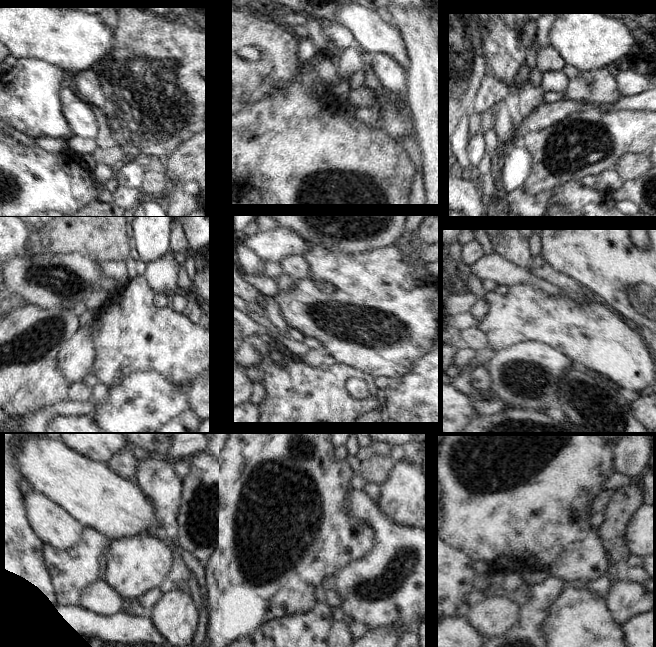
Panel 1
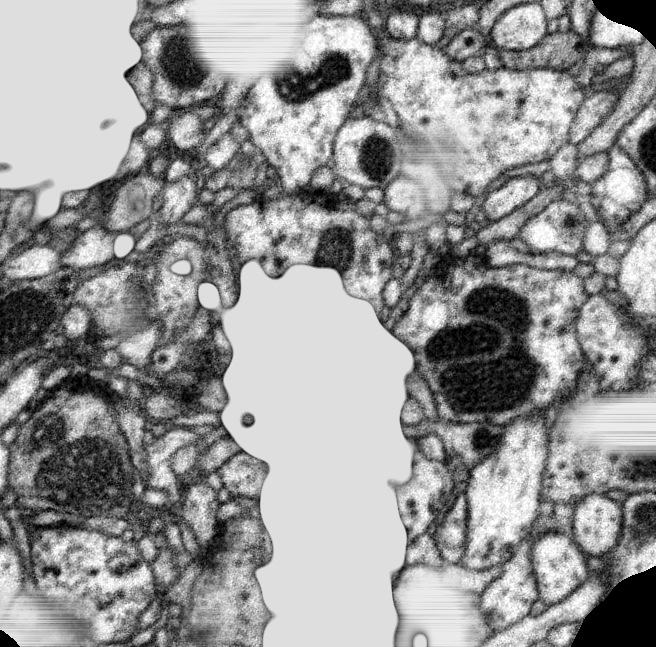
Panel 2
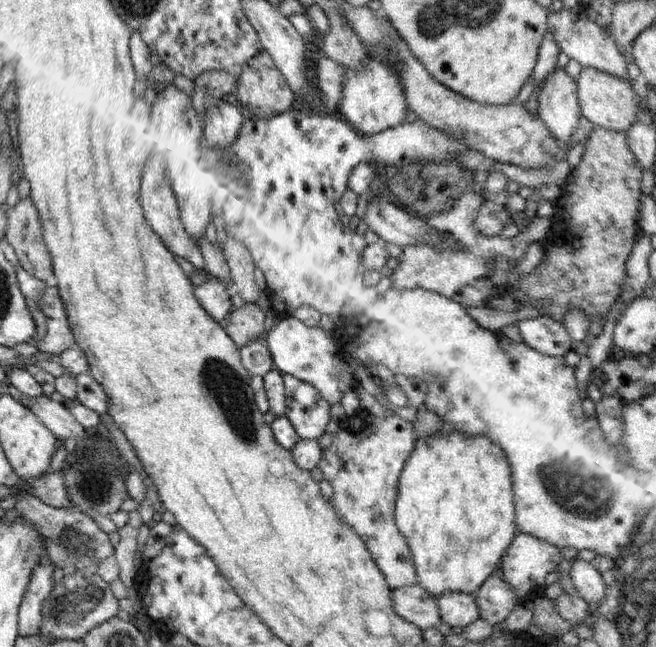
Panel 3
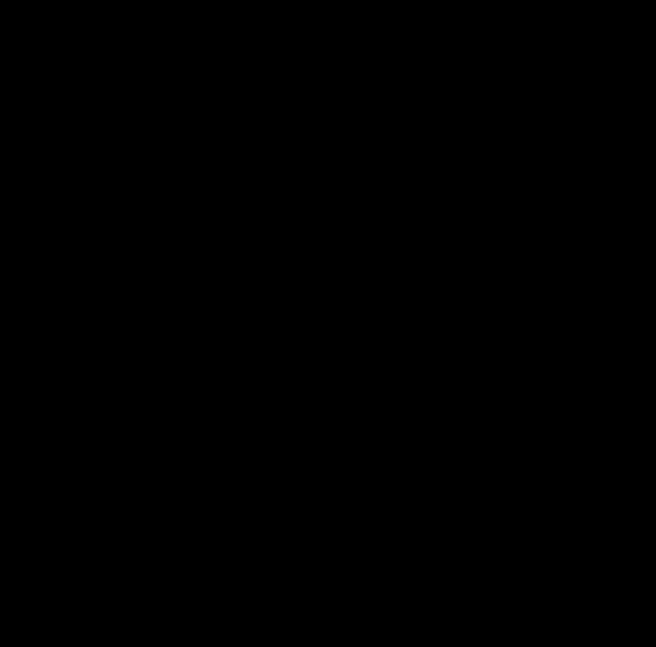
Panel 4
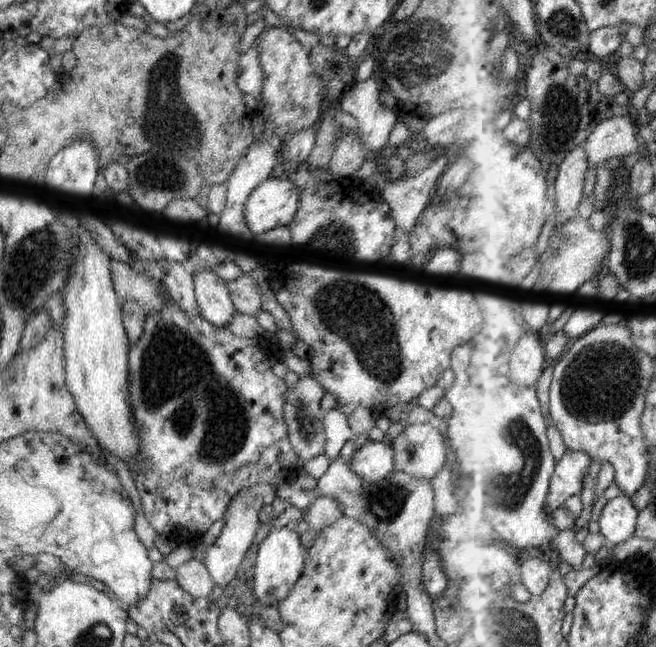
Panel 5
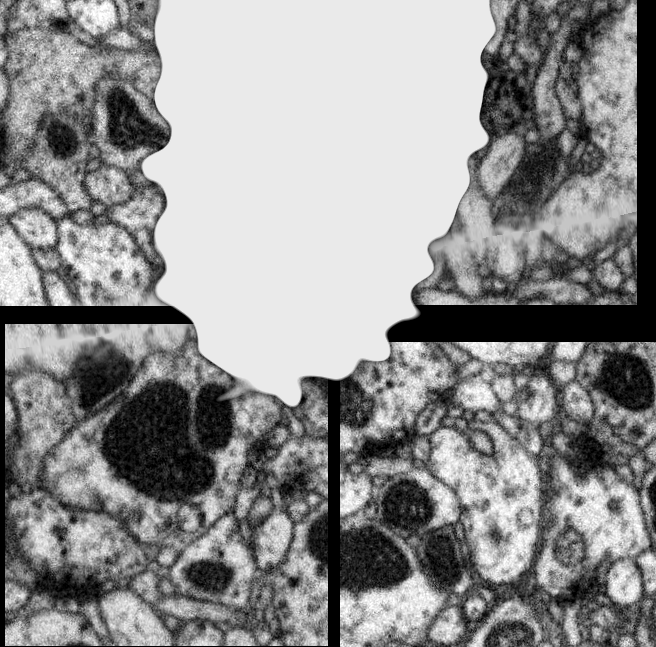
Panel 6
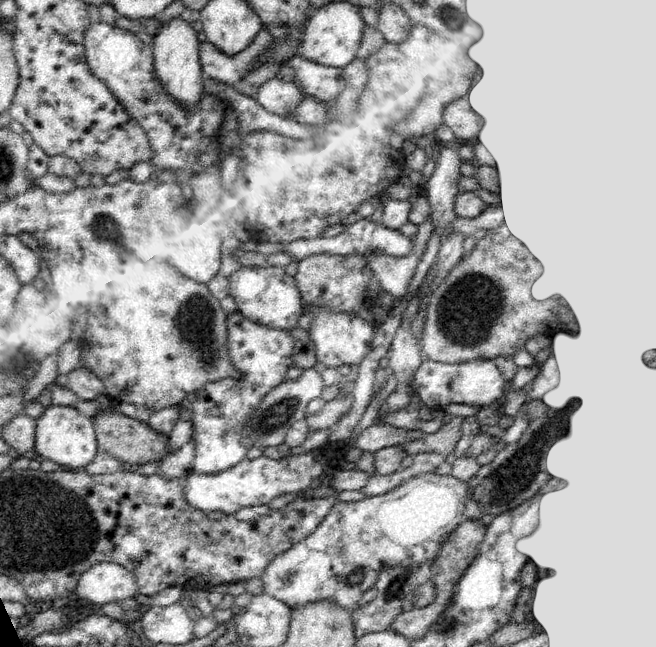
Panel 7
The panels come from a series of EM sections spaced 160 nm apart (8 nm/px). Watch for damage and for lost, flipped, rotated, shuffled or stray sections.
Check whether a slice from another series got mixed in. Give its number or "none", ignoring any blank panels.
3

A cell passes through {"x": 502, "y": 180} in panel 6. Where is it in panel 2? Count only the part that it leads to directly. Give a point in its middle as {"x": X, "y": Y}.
{"x": 37, "y": 262}

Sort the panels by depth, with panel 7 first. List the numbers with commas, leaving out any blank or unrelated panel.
7, 1, 6, 2, 5

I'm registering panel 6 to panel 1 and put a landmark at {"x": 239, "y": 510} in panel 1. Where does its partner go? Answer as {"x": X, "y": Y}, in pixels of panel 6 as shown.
{"x": 131, "y": 416}

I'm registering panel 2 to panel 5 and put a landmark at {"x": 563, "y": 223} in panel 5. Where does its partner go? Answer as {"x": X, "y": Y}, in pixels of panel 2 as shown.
{"x": 85, "y": 244}

